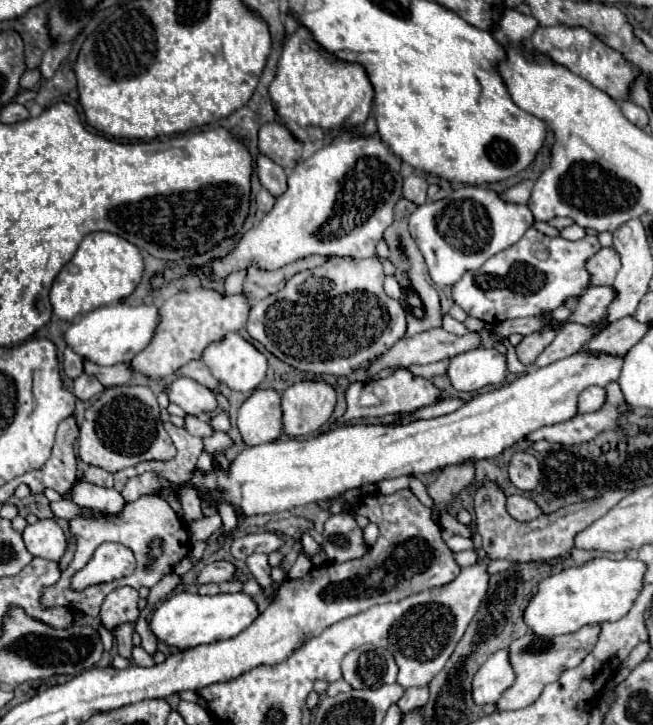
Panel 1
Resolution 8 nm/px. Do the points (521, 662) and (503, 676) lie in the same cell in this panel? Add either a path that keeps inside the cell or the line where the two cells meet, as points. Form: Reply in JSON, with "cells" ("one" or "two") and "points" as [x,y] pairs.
{"cells":"two","points":[[494,706],[501,698],[501,695],[515,682],[515,674],[508,658],[508,650]]}

